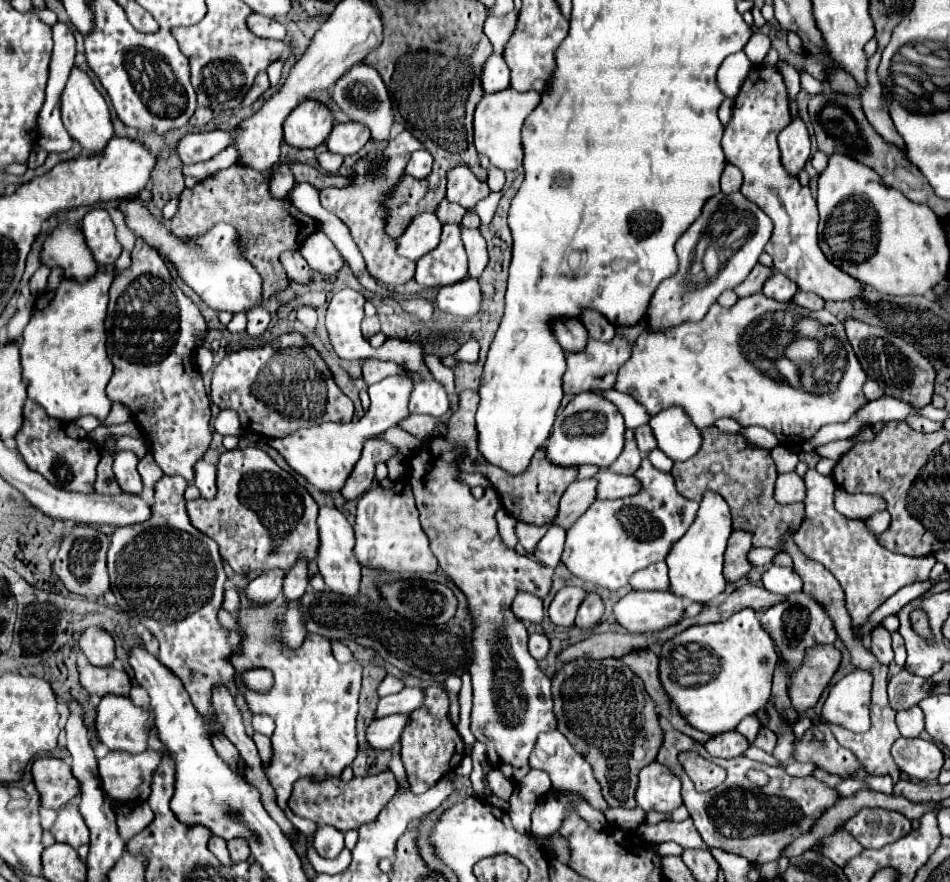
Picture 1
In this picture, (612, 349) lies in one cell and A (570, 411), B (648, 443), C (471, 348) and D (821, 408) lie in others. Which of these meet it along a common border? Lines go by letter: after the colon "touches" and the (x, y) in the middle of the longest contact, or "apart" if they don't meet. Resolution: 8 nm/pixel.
A: touches (582, 391)
B: apart
C: apart
D: touches (623, 364)

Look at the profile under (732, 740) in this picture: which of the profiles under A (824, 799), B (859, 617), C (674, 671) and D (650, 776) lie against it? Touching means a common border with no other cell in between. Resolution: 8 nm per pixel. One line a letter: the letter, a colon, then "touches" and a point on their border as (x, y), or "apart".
A: touches (728, 758)
B: apart
C: touches (724, 732)
D: apart

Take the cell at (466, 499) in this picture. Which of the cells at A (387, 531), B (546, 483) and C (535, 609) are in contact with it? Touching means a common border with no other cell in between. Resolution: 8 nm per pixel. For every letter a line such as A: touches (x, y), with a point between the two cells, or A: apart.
A: touches (426, 536)
B: touches (499, 495)
C: touches (516, 597)

